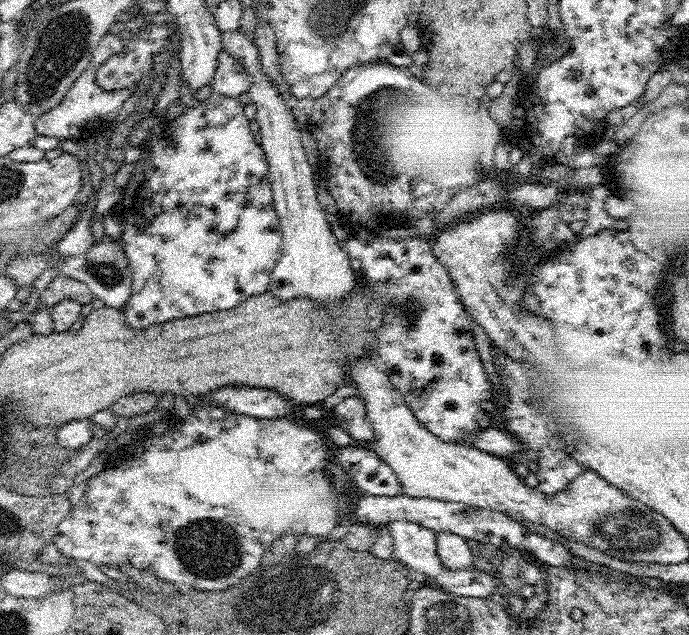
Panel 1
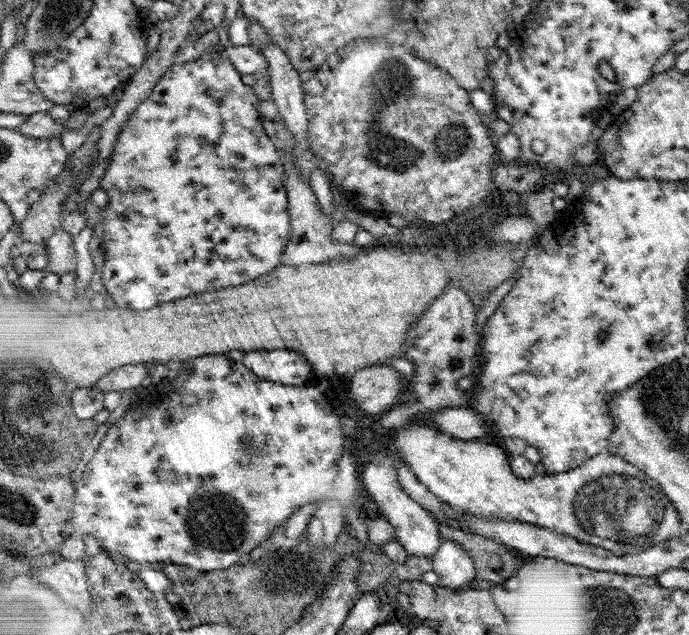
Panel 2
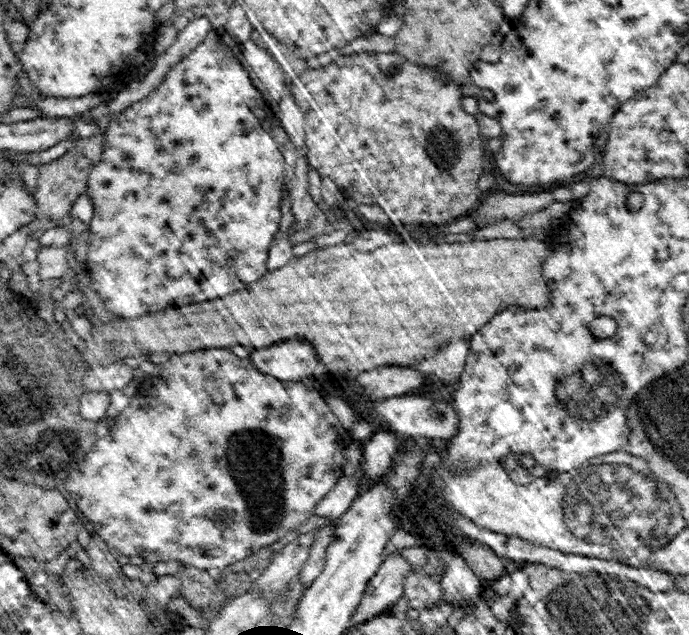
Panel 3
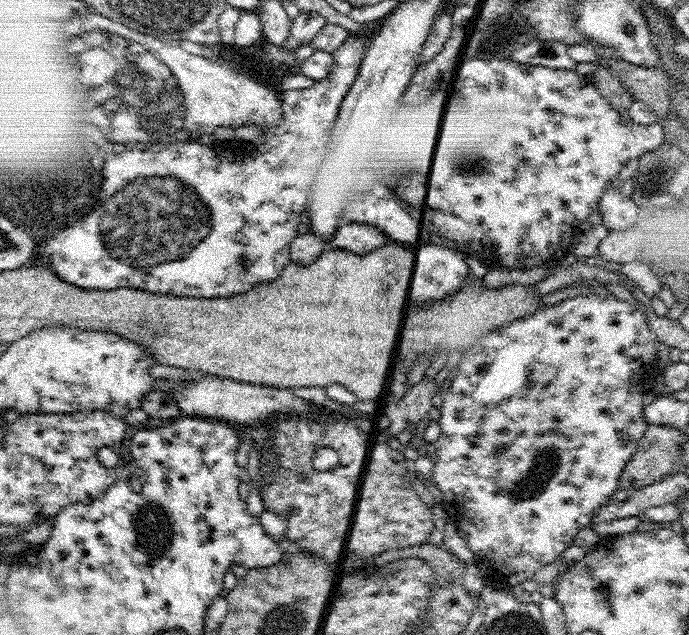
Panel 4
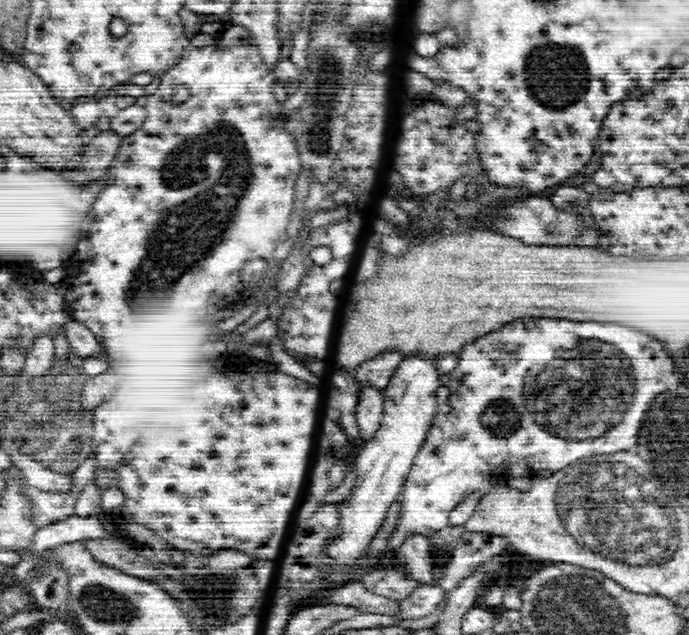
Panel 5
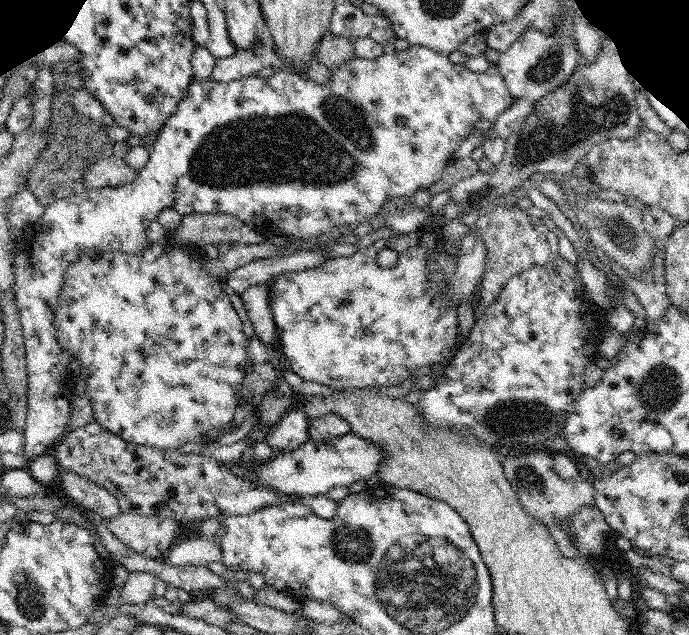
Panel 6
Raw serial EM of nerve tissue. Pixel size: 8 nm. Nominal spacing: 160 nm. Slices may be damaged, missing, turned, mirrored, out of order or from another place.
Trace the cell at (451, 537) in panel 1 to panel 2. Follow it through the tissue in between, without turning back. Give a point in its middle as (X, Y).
(455, 567)

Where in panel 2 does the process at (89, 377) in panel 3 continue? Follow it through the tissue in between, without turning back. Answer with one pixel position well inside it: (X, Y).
(128, 377)

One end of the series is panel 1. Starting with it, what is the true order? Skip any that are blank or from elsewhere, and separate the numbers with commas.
1, 2, 3, 4, 5, 6

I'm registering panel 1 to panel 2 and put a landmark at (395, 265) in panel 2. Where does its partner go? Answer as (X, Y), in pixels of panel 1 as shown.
(383, 283)

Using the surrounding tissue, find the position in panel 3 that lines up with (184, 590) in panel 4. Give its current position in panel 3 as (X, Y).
(539, 22)

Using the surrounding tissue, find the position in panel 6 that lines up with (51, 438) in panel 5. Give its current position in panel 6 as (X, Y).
(60, 164)

